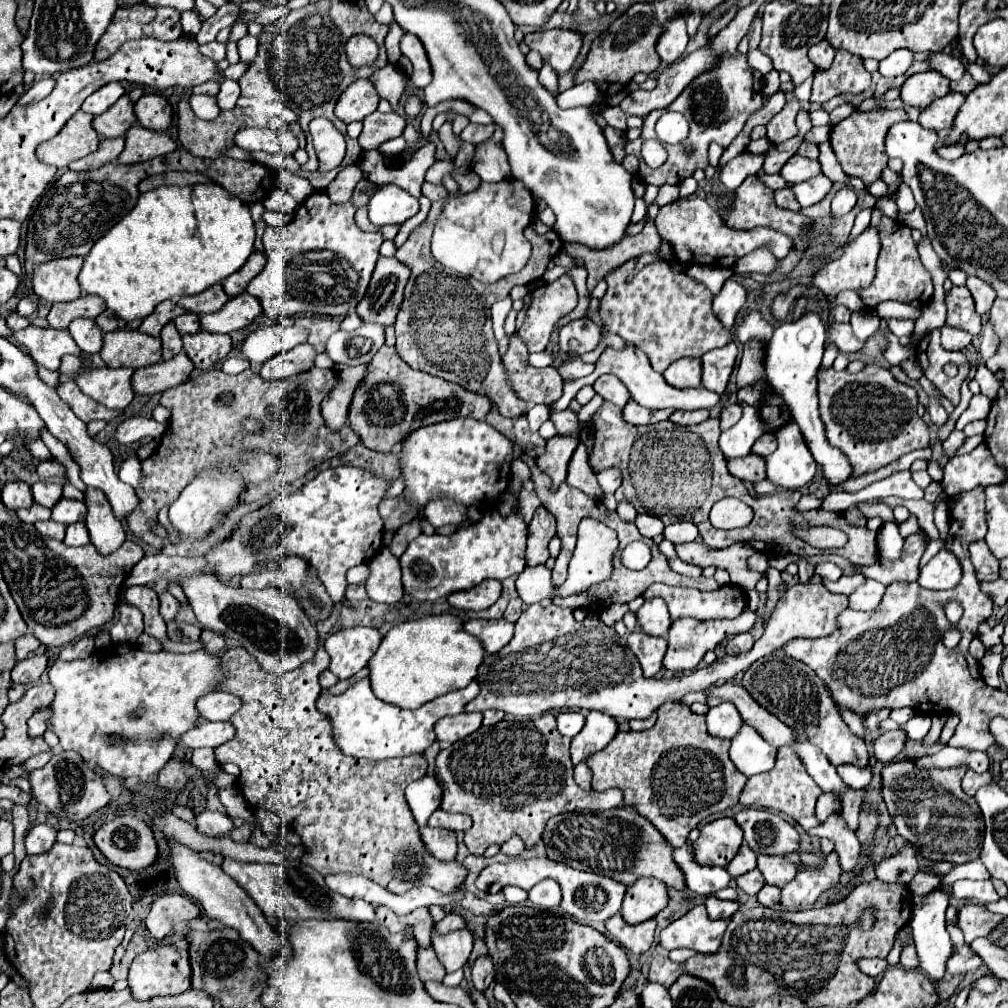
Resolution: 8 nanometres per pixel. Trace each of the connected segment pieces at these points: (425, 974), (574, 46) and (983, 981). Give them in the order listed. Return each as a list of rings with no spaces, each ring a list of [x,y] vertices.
[[[432,947],[428,949],[418,949],[418,975],[420,979],[426,981],[442,981],[446,975],[446,969],[442,967],[442,963],[438,961],[436,953],[432,951]]]
[[[550,29],[526,35],[526,43],[530,49],[538,51],[542,59],[548,61],[558,75],[562,75],[570,71],[572,63],[578,57],[582,35],[570,29]]]
[[[984,976],[976,982],[974,987],[979,989],[983,993],[990,993],[994,989],[996,989],[1000,981],[1001,979],[998,979],[998,978]]]

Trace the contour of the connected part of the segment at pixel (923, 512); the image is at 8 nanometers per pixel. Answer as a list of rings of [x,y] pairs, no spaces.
[[[890,496],[882,499],[882,503],[887,504],[891,509],[897,505],[905,506],[910,513],[917,517],[919,526],[932,540],[938,540],[940,533],[934,524],[934,504],[922,500],[903,500]]]

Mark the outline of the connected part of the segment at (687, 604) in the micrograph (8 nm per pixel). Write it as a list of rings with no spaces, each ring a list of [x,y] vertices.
[[[650,585],[646,593],[642,595],[646,599],[662,597],[668,605],[670,617],[694,617],[694,619],[732,619],[738,617],[744,611],[744,595],[738,593],[732,585],[720,587],[718,591],[704,593],[698,589],[686,589],[686,587],[670,587],[670,585]]]

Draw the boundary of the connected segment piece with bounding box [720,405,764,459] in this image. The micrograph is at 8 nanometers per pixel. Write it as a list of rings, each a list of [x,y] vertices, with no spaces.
[[[744,405],[742,419],[728,431],[720,435],[720,449],[728,459],[744,457],[750,453],[754,441],[764,433],[764,425],[758,417],[758,411],[750,405]]]

